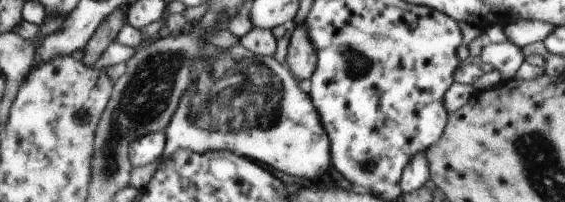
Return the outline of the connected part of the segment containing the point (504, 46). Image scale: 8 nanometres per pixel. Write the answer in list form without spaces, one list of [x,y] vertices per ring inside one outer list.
[[[486,41],[483,43],[477,61],[492,65],[494,70],[500,74],[501,81],[504,81],[514,78],[514,73],[524,61],[524,55],[522,50],[510,41],[503,43]]]

